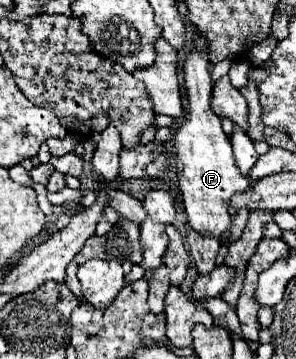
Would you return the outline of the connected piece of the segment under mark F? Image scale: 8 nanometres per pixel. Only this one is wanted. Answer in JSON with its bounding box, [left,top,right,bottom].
[172,50,250,242]

